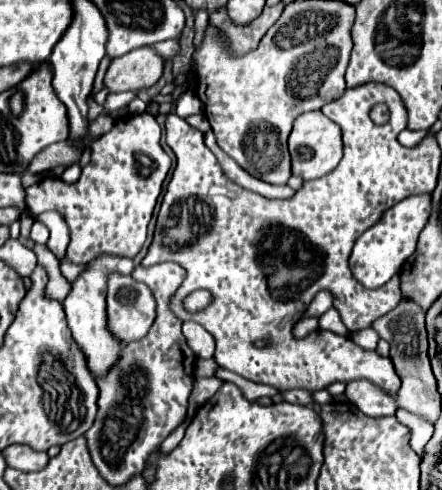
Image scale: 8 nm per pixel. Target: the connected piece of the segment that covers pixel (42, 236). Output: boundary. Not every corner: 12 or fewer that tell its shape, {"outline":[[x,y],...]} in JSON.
{"outline":[[34,221],[30,239],[34,243],[48,241],[46,225]]}

